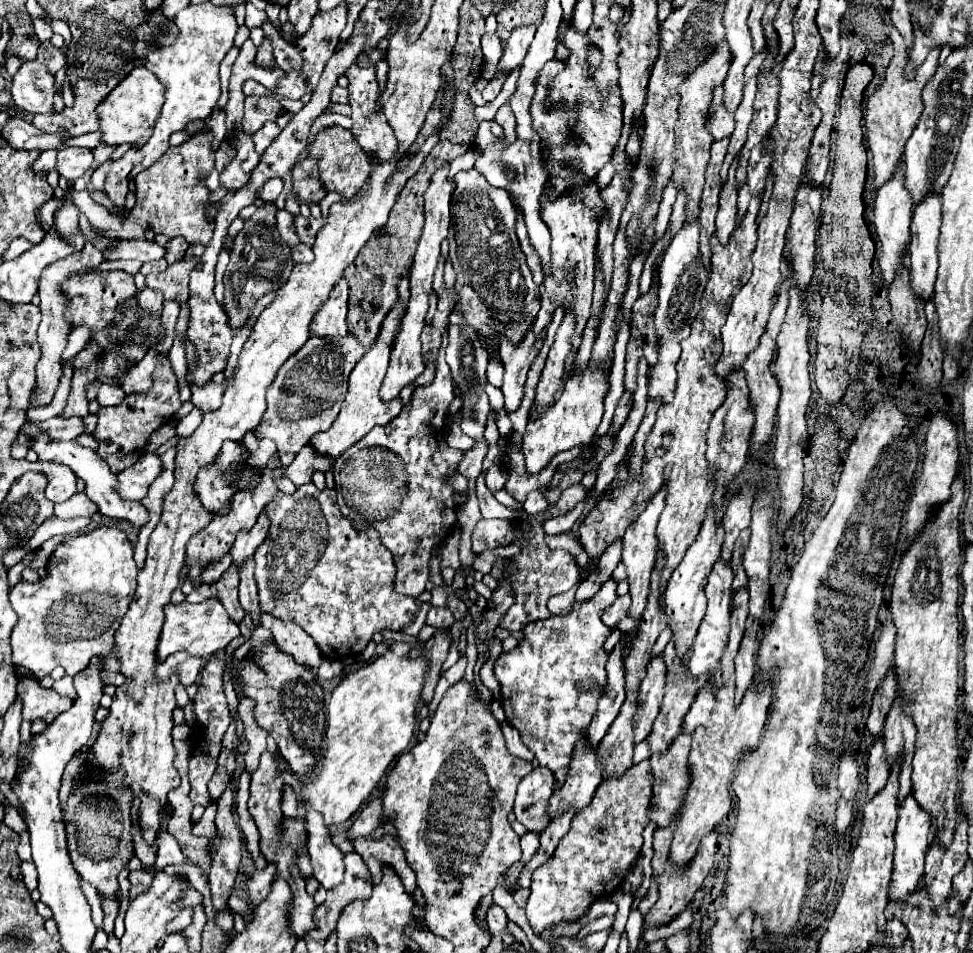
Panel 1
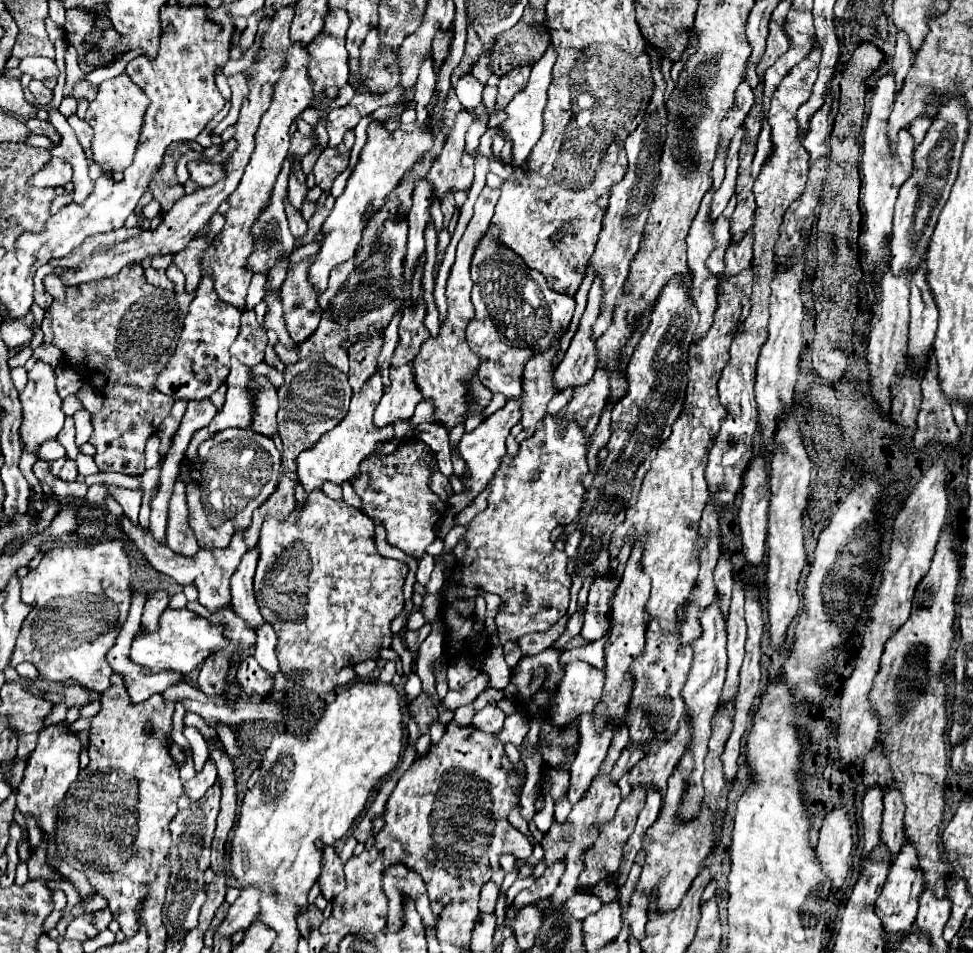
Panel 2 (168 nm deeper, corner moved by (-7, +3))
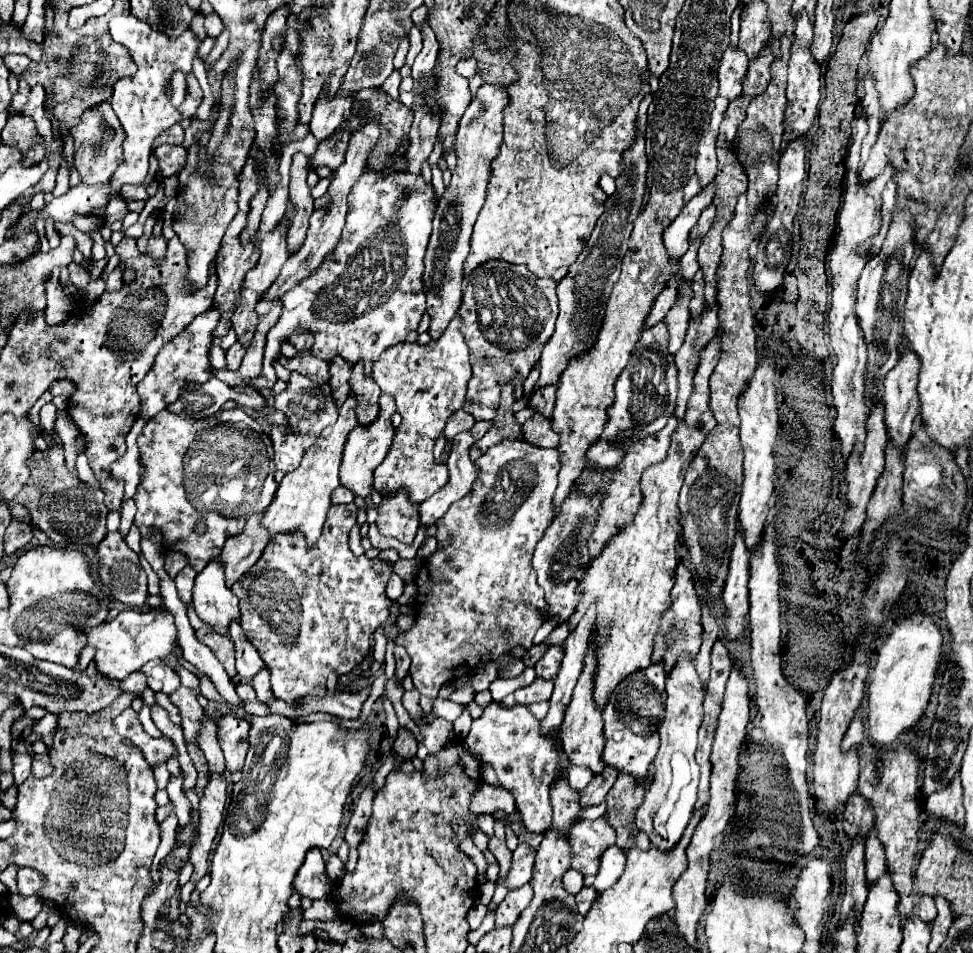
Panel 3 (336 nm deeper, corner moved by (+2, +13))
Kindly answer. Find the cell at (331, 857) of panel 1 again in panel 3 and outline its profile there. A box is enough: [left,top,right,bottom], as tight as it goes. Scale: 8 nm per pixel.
[294,850,330,900]

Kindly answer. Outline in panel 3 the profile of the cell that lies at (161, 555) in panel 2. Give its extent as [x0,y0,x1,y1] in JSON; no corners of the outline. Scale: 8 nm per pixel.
[194,558,240,634]

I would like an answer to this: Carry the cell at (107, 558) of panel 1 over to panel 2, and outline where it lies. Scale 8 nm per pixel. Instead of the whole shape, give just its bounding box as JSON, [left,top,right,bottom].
[11,540,131,692]

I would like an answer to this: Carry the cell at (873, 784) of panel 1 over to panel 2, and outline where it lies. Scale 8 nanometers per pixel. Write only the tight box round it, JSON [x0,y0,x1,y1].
[863,786,883,856]

